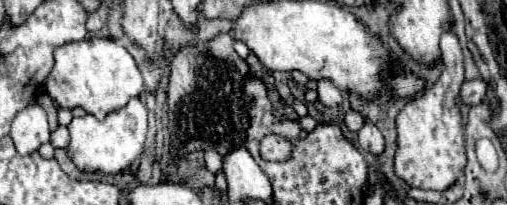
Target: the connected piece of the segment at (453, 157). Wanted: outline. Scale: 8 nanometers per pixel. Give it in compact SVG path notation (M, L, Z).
M447 29L439 41L443 73L437 83L417 97L409 101L395 119L397 129L397 153L395 153L395 175L403 179L409 187L419 189L449 189L461 175L467 165L465 155L465 131L463 119L459 111L459 89L465 81L463 69L463 51L453 29Z

